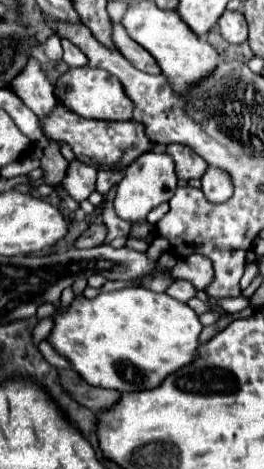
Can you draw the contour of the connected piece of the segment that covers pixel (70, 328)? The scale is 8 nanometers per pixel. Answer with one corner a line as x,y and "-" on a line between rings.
137,286
105,292
93,300
75,298
69,308
57,314
55,328
49,334
49,342
61,356
65,356
73,364
73,368
91,386
113,388
121,392
141,392
161,386
161,382
169,374
181,370
195,360
201,330
203,324
199,322
199,316
189,308
189,304
167,296
165,292
153,292
145,286

